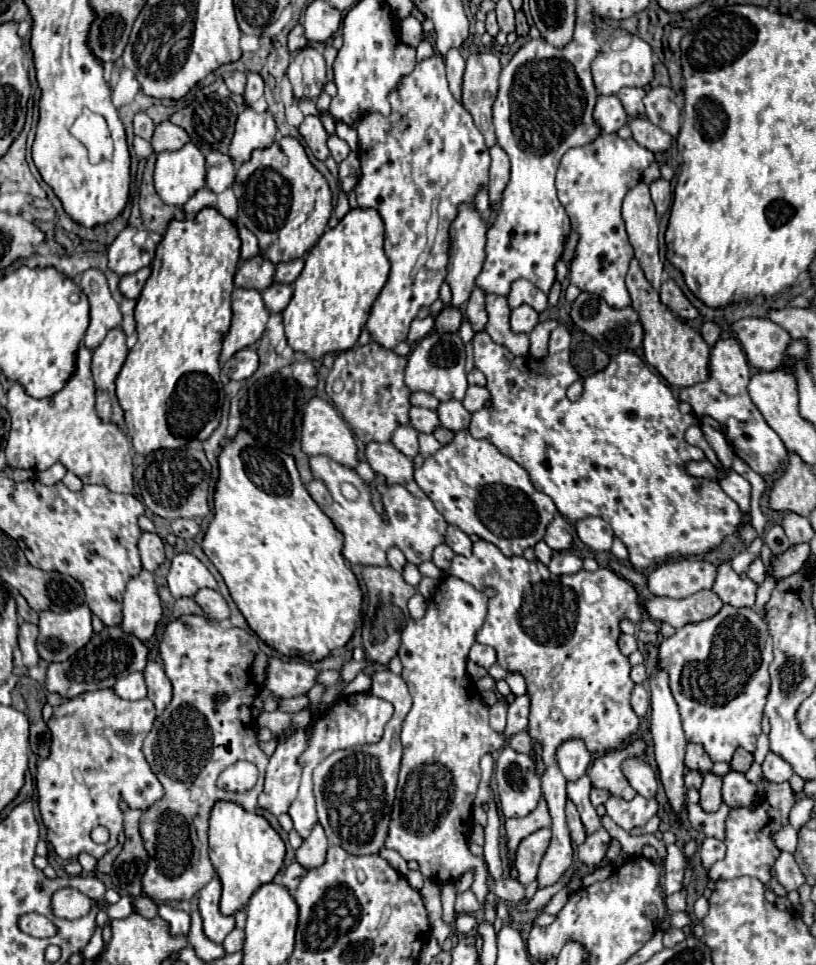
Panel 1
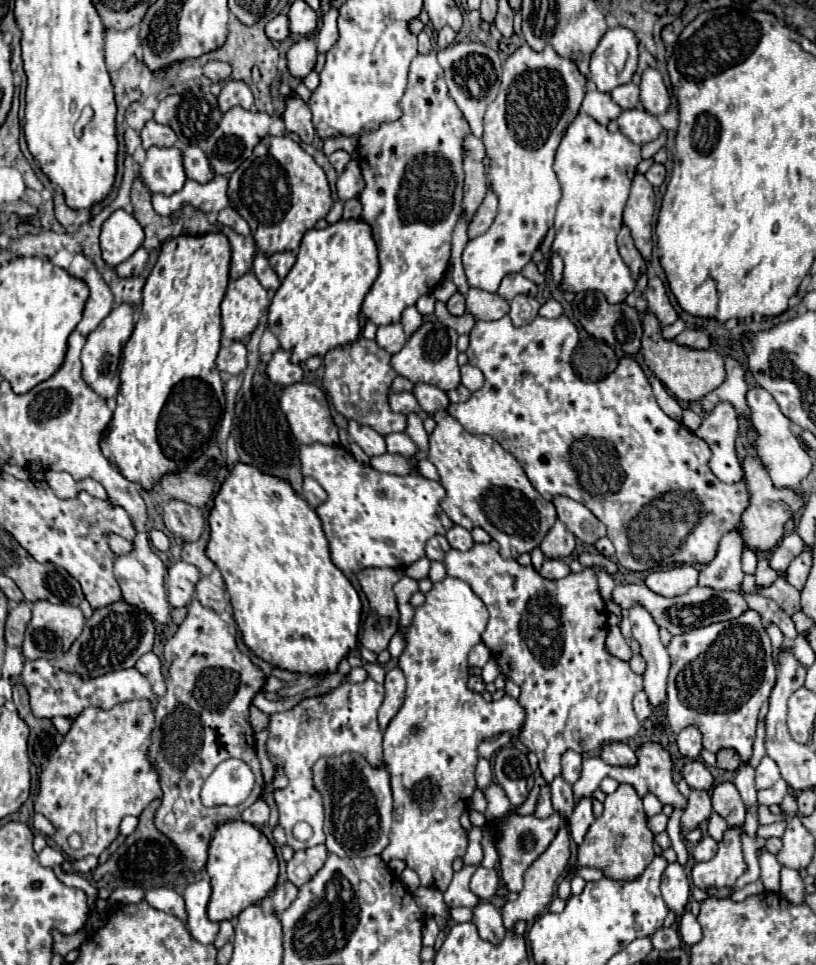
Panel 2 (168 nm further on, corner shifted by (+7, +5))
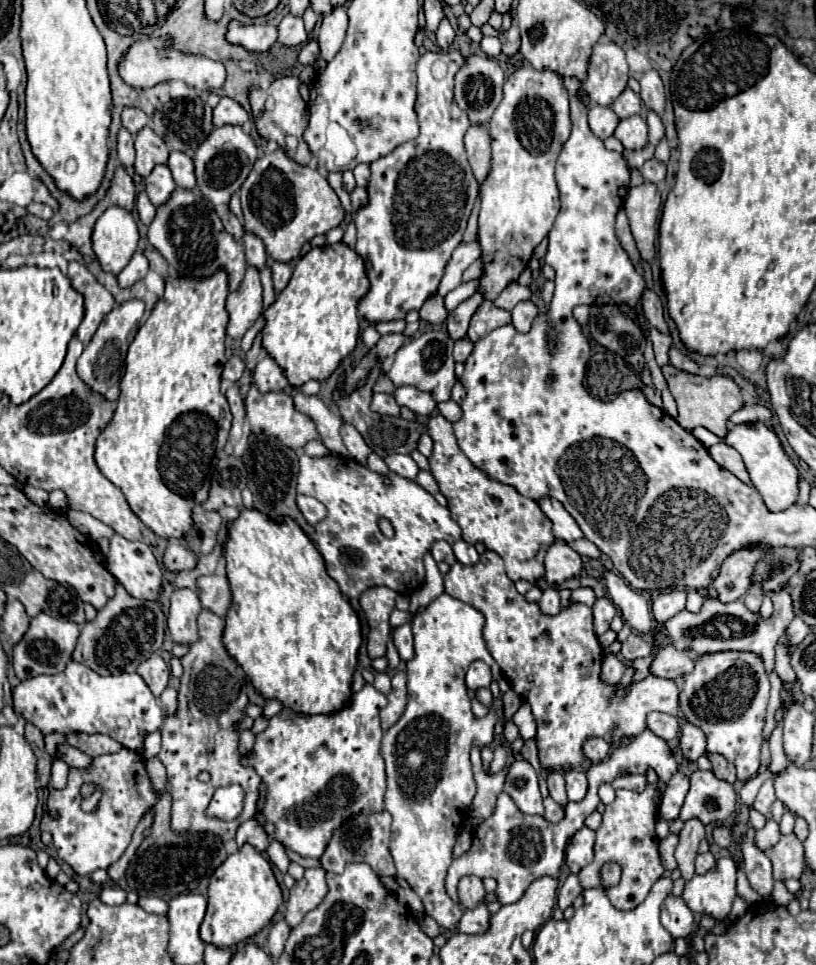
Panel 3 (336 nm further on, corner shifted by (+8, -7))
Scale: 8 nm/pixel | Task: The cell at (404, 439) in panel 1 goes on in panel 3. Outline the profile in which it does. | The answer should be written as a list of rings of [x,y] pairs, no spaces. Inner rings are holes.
[[[393,453],[393,455],[385,457],[385,463],[387,463],[387,467],[389,467],[393,473],[397,473],[397,475],[409,479],[409,481],[415,481],[415,477],[417,477],[417,473],[419,473],[419,467],[417,467],[417,463],[411,459],[411,455]]]

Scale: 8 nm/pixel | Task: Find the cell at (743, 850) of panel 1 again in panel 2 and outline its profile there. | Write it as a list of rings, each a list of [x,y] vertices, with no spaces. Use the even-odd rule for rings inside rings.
[[[728,827],[722,841],[718,843],[718,853],[704,863],[696,863],[692,869],[694,885],[706,887],[732,887],[734,881],[748,869],[742,851],[742,827]]]

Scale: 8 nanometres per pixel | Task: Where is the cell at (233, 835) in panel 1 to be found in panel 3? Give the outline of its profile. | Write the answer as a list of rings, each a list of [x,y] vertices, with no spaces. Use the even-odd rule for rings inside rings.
[[[251,845],[229,855],[209,881],[209,905],[201,923],[201,941],[227,949],[263,931],[283,903],[283,895],[269,861]]]

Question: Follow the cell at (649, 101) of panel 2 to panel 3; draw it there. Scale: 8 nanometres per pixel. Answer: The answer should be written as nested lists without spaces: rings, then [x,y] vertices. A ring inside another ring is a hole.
[[[655,69],[647,71],[641,77],[641,99],[645,103],[647,109],[653,109],[655,113],[663,113],[665,109],[665,89],[663,89],[663,81],[659,77],[659,73]]]

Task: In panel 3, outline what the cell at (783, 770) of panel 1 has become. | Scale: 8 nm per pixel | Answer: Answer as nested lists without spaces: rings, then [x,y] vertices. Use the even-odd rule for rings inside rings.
[[[767,779],[767,781],[761,785],[759,793],[757,793],[757,799],[755,799],[753,809],[759,811],[759,813],[763,813],[763,815],[769,815],[771,805],[773,805],[775,799],[777,799],[777,797],[775,797],[775,789],[773,789],[773,779]]]

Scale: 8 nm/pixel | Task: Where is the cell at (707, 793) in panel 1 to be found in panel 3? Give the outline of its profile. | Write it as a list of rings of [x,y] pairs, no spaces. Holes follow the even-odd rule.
[[[697,819],[685,821],[685,829],[679,833],[679,845],[675,851],[675,859],[679,865],[681,877],[685,881],[689,881],[695,875],[693,863],[695,863],[695,855],[701,839],[705,839],[705,827]]]

